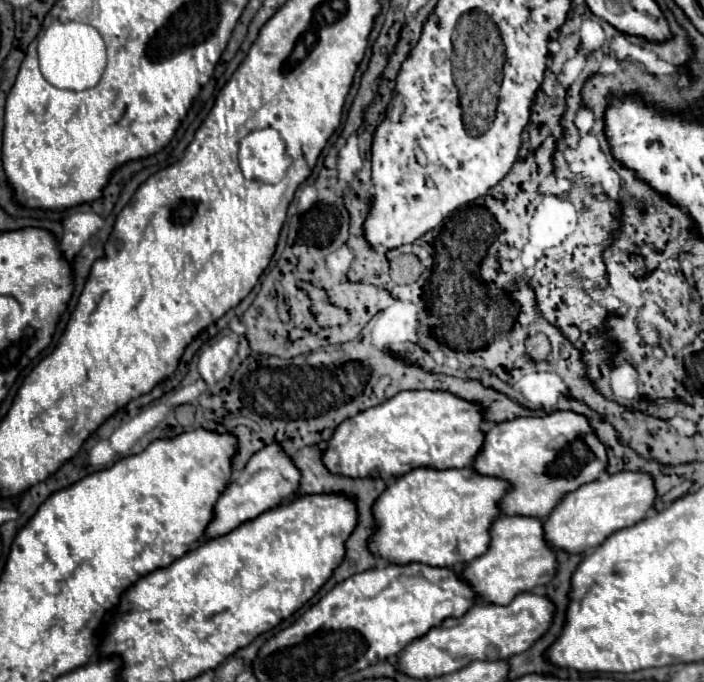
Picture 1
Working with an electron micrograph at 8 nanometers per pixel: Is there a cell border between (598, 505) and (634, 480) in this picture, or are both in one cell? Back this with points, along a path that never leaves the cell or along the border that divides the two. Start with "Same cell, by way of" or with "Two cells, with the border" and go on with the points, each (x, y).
Same cell, by way of (627, 487)

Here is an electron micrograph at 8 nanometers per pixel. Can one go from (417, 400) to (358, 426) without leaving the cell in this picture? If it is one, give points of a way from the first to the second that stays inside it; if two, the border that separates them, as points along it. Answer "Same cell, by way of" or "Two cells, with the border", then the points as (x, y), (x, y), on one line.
Same cell, by way of (386, 408)

